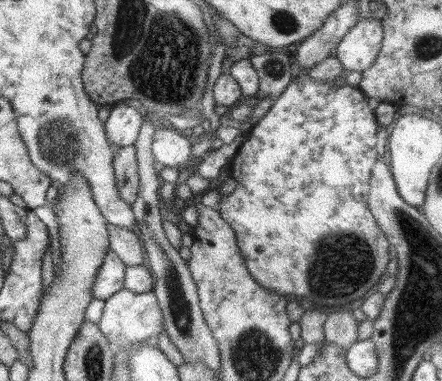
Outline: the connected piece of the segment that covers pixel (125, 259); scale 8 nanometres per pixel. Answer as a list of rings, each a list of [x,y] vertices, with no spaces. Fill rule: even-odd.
[[[106,223],[110,249],[120,258],[125,266],[144,266],[145,249],[135,232]]]

